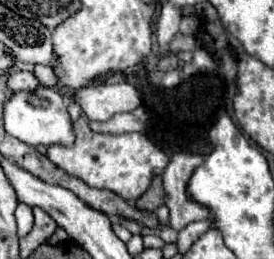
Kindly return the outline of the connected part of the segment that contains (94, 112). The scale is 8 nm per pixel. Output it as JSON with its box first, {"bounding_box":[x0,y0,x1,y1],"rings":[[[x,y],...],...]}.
{"bounding_box":[72,83,140,121],"rings":[[[98,83],[86,85],[72,93],[72,101],[80,105],[82,115],[94,121],[106,121],[116,113],[134,111],[140,105],[140,95],[134,85],[122,83]]]}

